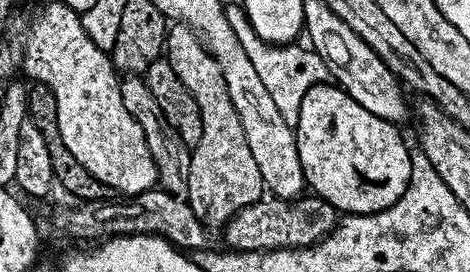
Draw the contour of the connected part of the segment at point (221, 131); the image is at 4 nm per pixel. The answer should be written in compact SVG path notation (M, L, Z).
M174 22L165 36L163 55L168 59L171 69L175 69L179 81L187 85L188 92L195 99L195 105L199 107L199 117L203 119L203 135L199 137L199 145L191 148L193 156L187 201L195 217L199 217L206 228L224 228L234 215L262 199L265 182L263 177L259 177L259 165L255 165L255 157L247 145L243 124L239 122L239 113L235 113L235 105L231 105L231 93L227 93L227 81L223 81L223 69L219 69L219 61L215 61L215 57L211 57L209 50L201 44L201 38L184 23Z

